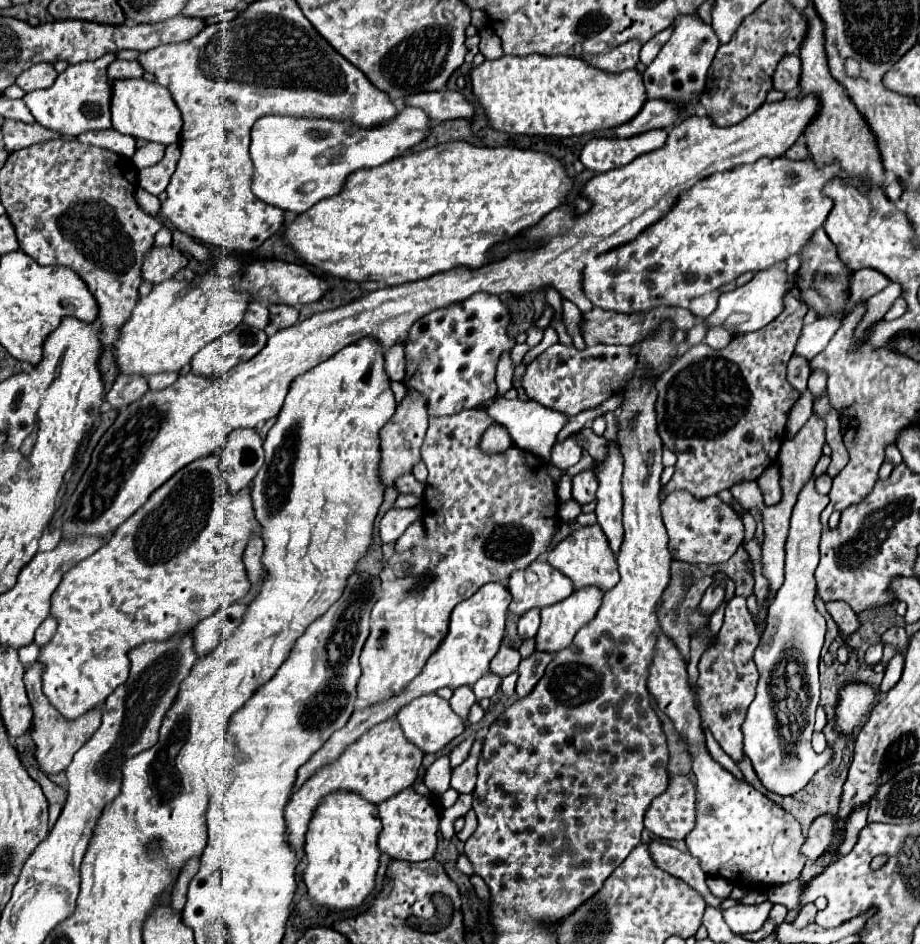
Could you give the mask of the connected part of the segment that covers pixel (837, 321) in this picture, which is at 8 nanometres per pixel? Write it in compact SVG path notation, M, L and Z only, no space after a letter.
M833 312L833 316L823 316L823 318L817 318L813 324L803 326L795 352L809 360L817 356L841 326L841 316L845 316L845 312Z

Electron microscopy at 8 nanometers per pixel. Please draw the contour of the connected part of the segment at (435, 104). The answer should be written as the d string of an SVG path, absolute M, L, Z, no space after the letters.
M439 90L439 92L421 92L405 98L407 106L417 106L425 110L435 122L467 118L471 120L475 114L473 104L461 92L455 90Z

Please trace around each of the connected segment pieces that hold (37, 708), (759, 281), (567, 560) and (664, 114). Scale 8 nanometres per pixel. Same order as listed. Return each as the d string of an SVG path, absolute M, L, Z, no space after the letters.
M35 662L35 666L25 674L25 690L27 690L27 696L29 696L29 702L31 702L31 708L33 708L33 726L31 726L31 736L33 736L33 742L37 746L37 752L35 752L35 760L37 760L37 766L43 774L59 774L63 772L69 762L73 760L75 752L89 740L89 736L99 728L101 724L101 708L93 708L89 710L85 716L81 716L79 720L65 720L63 716L59 716L59 712L49 704L49 700L43 696L41 692L41 672L43 672L43 666L39 662Z
M785 262L773 264L773 268L765 268L757 272L753 280L747 282L745 286L721 294L717 310L705 322L709 326L723 326L733 335L761 330L783 312L783 298L787 292L799 286L797 280L799 280L799 272L787 272Z
M599 524L577 528L573 532L573 536L569 536L569 540L561 540L561 544L557 544L557 548L553 548L549 552L547 562L553 568L561 570L565 576L569 576L573 580L575 588L583 588L583 586L595 584L595 586L599 586L603 590L611 590L619 582L615 554L611 552L607 536L601 532Z
M647 100L643 110L629 120L627 124L621 124L615 130L619 138L631 138L637 134L643 134L647 130L657 130L657 128L671 128L675 126L677 120L677 108L673 104L661 104L661 100Z

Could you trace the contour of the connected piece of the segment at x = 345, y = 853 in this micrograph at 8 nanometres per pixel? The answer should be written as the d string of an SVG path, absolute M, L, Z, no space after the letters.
M349 790L331 792L321 800L309 822L303 848L305 850L303 882L307 886L311 902L323 904L333 910L345 910L345 908L357 908L367 898L367 894L375 886L375 874L379 866L379 848L377 848L379 832L381 832L381 818L377 816L377 806L365 802L365 798L361 798L357 792Z

